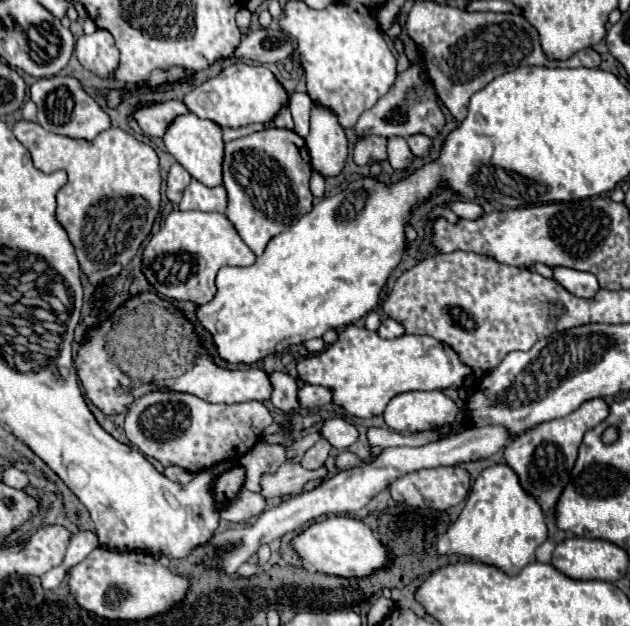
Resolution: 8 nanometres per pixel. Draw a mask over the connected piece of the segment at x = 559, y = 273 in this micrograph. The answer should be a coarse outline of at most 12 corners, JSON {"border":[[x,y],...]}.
{"border":[[554,268],[554,280],[580,298],[600,286],[594,274]]}

